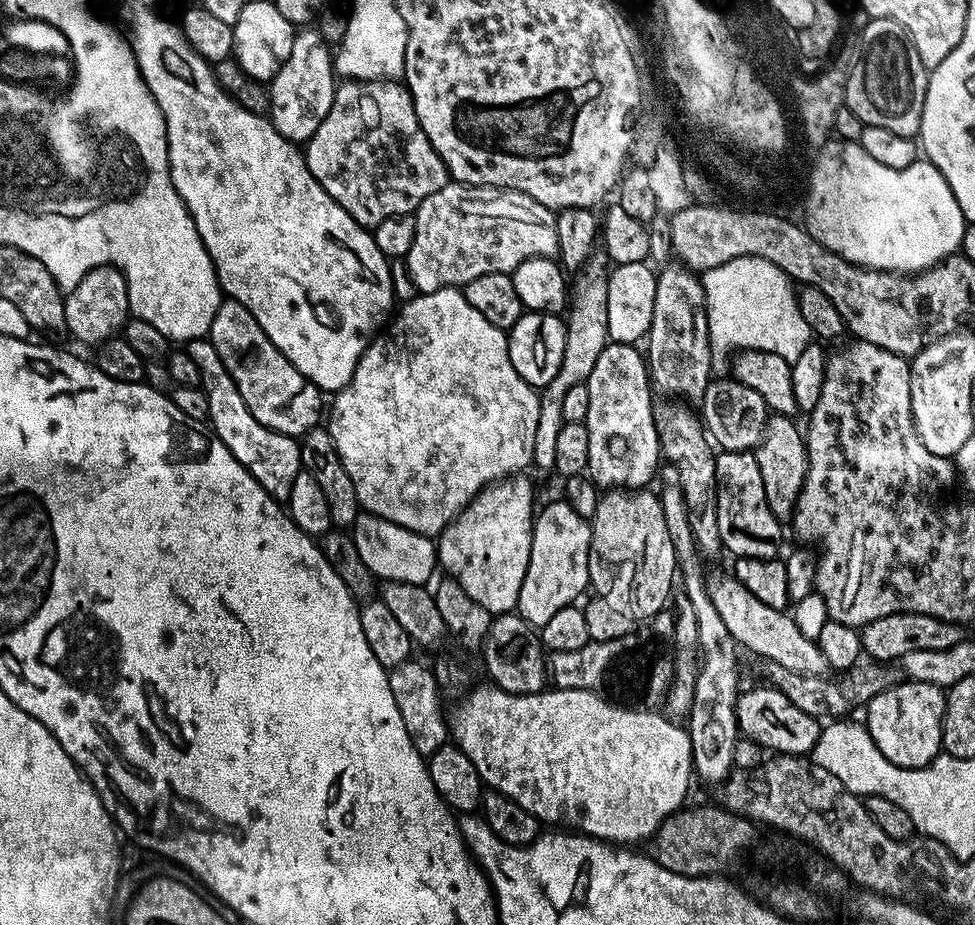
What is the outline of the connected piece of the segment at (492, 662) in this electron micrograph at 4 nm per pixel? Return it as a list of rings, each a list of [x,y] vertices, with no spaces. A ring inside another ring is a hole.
[[[515,611],[497,615],[492,621],[488,636],[482,645],[484,668],[495,687],[510,694],[525,696],[545,691],[549,683],[546,649],[540,643],[537,629],[528,624]]]

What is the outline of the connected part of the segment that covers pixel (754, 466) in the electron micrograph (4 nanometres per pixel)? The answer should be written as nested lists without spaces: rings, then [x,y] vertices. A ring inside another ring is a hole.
[[[721,451],[716,457],[716,489],[718,490],[718,534],[725,549],[733,552],[733,557],[762,558],[774,560],[780,553],[780,528],[782,522],[770,510],[766,502],[766,489],[762,487],[762,474],[758,474],[758,462],[752,452]]]

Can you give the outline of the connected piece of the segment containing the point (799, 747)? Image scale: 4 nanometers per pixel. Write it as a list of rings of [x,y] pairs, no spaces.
[[[763,686],[764,688],[752,688],[749,692],[741,691],[737,698],[737,726],[747,739],[758,742],[761,748],[772,754],[782,756],[808,756],[814,750],[814,746],[820,738],[821,721],[817,717],[805,714],[803,710],[798,710],[786,694],[782,694],[774,687]]]

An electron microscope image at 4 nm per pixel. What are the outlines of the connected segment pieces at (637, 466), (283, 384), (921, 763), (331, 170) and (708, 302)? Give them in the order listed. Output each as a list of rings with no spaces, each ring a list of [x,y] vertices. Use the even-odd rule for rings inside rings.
[[[608,342],[590,373],[587,386],[590,410],[583,423],[590,434],[587,479],[600,490],[647,489],[651,485],[648,483],[657,479],[662,453],[645,353],[635,344]]]
[[[221,299],[207,339],[211,340],[214,350],[218,350],[222,366],[230,370],[230,378],[234,378],[238,394],[242,394],[242,402],[246,402],[250,414],[254,414],[254,418],[258,418],[262,426],[300,438],[321,423],[320,389],[280,353],[278,346],[274,346],[270,338],[266,338],[262,326],[254,322],[254,314],[250,314],[246,306],[242,306],[237,300]]]
[[[909,679],[882,690],[882,694],[866,705],[866,727],[870,738],[874,738],[874,746],[878,746],[894,766],[925,768],[932,763],[942,752],[945,695],[945,689],[936,684]]]
[[[345,79],[343,82],[337,83],[330,114],[326,114],[326,118],[322,118],[322,126],[318,126],[318,130],[314,130],[312,137],[306,141],[304,160],[310,166],[310,174],[314,174],[314,178],[318,178],[322,190],[326,190],[326,194],[330,194],[330,198],[334,198],[334,202],[338,202],[338,206],[342,206],[342,210],[346,210],[350,214],[350,218],[354,218],[363,228],[369,230],[376,229],[378,222],[382,222],[386,218],[394,218],[398,214],[415,213],[416,207],[426,198],[430,198],[430,194],[434,194],[434,190],[442,190],[442,186],[450,183],[448,168],[434,150],[434,146],[430,146],[426,134],[420,128],[418,118],[414,114],[412,95],[409,94],[403,83],[396,80]]]
[[[739,256],[703,273],[702,283],[705,314],[708,315],[708,323],[714,326],[714,340],[717,345],[725,344],[731,350],[762,350],[778,354],[783,360],[791,362],[798,358],[798,354],[802,354],[802,350],[806,350],[813,339],[810,326],[806,326],[806,320],[802,318],[798,292],[793,281],[789,280],[781,268],[774,266],[774,262],[766,262],[766,258],[757,256]]]

